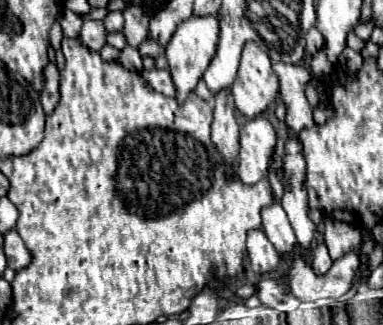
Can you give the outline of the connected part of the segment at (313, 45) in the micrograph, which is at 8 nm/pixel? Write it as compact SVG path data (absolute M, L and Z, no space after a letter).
M312 27L308 33L306 33L306 53L312 57L316 51L320 51L324 47L324 39L322 39L322 33Z

